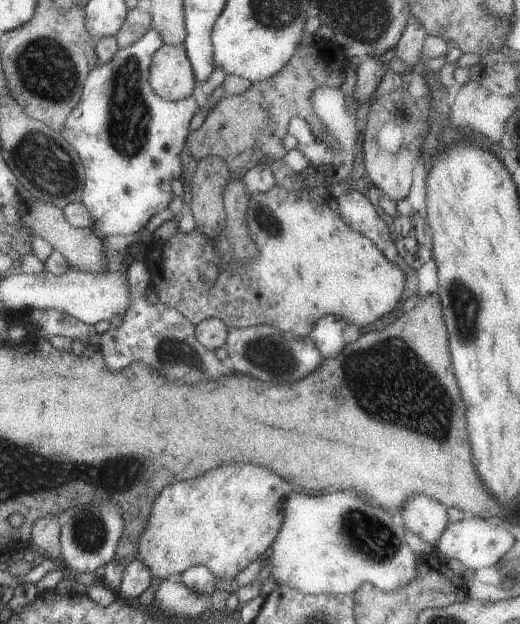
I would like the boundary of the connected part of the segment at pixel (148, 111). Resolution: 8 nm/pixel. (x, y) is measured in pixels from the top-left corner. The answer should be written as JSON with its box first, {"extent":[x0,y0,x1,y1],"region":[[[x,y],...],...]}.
{"extent":[61,29,199,236],"region":[[[150,29],[138,41],[118,49],[108,63],[88,72],[80,101],[68,113],[61,136],[74,148],[84,169],[80,203],[88,210],[91,228],[99,236],[132,235],[172,201],[171,182],[181,176],[180,153],[189,133],[190,119],[199,106],[194,97],[169,102],[152,91],[148,81],[153,53],[163,44],[160,35]]]}

